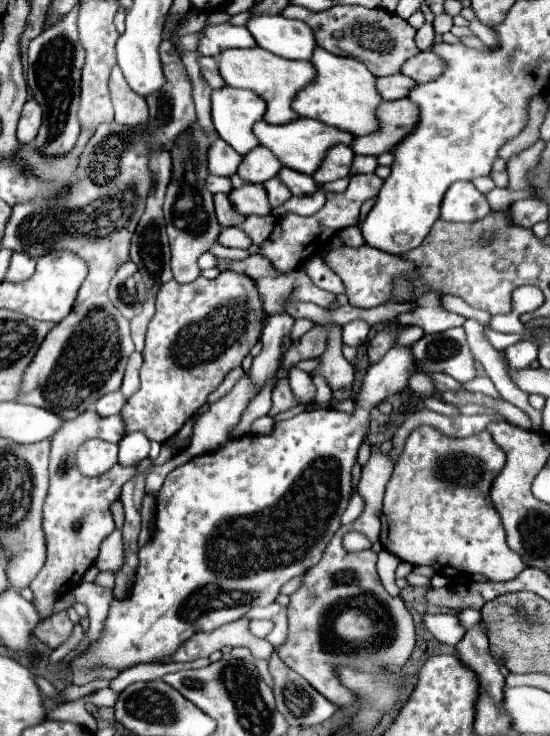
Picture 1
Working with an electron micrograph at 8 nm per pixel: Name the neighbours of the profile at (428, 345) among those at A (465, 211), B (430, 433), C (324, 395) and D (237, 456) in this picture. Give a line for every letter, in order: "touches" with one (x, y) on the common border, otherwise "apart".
A: apart
B: apart
C: apart
D: touches (415, 359)

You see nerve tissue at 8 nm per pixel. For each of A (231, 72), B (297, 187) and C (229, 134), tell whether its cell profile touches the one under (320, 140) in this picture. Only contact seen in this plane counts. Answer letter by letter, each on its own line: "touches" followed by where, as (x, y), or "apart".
A: touches (280, 123)
B: touches (297, 171)
C: touches (254, 133)

